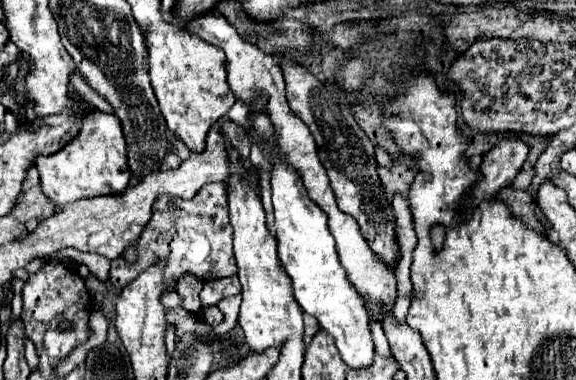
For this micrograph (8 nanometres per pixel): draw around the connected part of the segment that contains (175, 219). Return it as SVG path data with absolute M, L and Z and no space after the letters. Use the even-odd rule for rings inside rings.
M208 184L200 190L198 196L190 200L162 196L154 202L154 214L144 232L140 234L136 252L138 262L126 264L124 258L114 260L110 268L110 282L114 288L124 288L130 280L134 280L140 272L156 264L158 260L166 260L166 278L178 280L184 272L196 274L200 280L216 280L224 276L236 274L232 248L232 228L228 220L228 200L226 200L226 184Z

